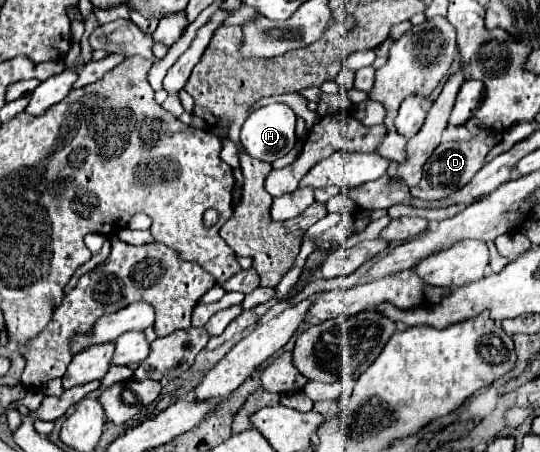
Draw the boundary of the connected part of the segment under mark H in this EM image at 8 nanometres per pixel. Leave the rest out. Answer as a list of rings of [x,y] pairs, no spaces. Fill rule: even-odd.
[[[269,104],[251,112],[241,128],[243,150],[269,164],[285,156],[295,146],[295,120],[287,104]]]

